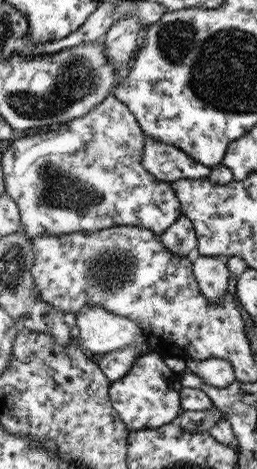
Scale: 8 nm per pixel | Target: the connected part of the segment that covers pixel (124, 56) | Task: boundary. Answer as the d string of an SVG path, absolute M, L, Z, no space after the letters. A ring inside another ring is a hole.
M125 17L114 22L106 33L104 48L108 60L119 69L127 65L127 60L133 57L137 47L137 35L142 23L135 17Z

